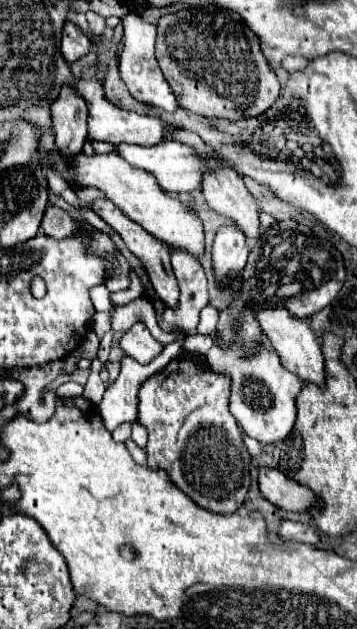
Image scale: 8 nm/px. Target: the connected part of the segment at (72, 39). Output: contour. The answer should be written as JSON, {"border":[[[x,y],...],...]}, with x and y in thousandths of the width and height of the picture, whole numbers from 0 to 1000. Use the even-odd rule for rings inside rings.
{"border":[[[185,33],[185,43],[174,46],[174,87],[190,100],[207,100],[230,91],[246,87],[252,81],[252,62],[230,52],[224,43],[213,43],[207,37]]]}

